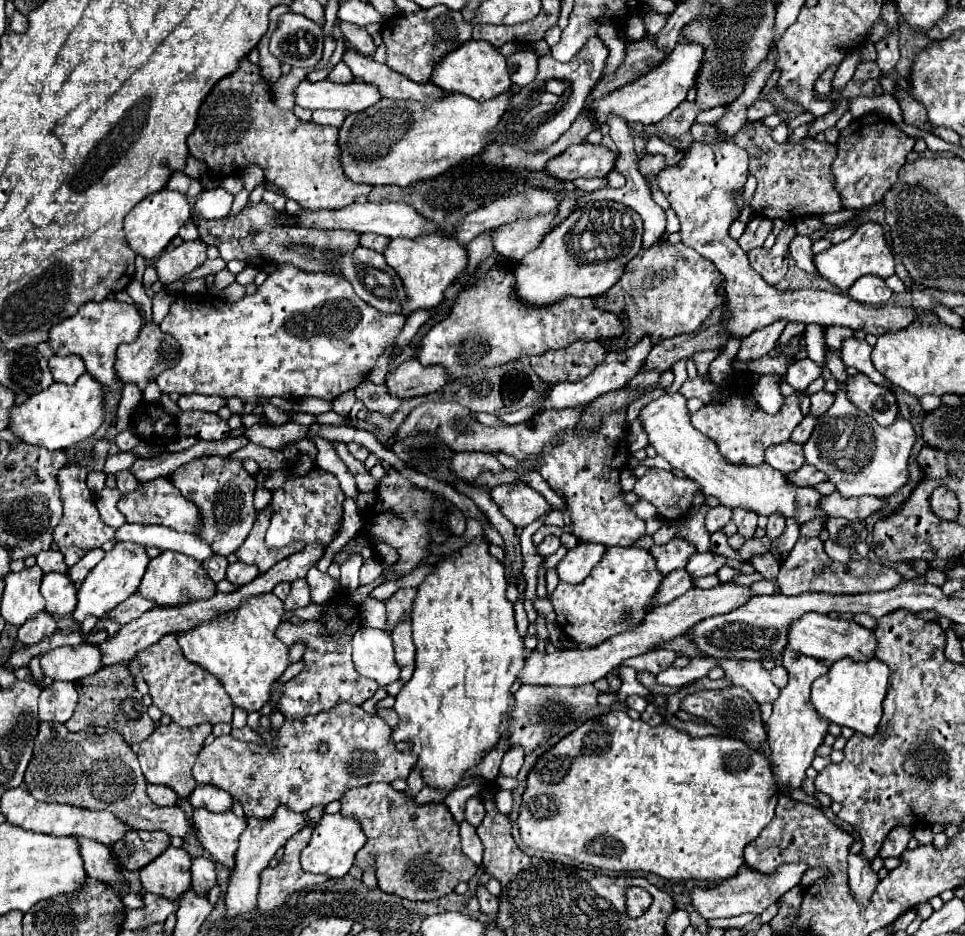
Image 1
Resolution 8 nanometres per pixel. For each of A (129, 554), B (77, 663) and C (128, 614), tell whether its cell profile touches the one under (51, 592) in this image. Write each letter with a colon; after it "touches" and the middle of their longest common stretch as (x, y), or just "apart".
A: touches (76, 601)
B: apart
C: apart

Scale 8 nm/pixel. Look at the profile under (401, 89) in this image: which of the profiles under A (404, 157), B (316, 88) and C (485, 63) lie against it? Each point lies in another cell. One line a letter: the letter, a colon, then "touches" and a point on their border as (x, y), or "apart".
A: touches (414, 100)
B: touches (375, 86)
C: touches (438, 85)

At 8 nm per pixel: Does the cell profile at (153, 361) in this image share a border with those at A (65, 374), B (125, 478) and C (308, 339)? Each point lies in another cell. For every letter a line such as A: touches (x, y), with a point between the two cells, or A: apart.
A: apart
B: apart
C: touches (179, 348)

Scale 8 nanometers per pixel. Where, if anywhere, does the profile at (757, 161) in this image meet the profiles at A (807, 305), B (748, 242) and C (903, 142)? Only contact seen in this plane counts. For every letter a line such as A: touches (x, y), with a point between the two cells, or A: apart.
A: touches (742, 148)
B: touches (764, 216)
C: touches (833, 178)

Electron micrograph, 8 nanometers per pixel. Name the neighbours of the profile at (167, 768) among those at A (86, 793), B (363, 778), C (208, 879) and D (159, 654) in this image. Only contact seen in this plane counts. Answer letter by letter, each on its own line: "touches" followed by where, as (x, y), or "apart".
A: touches (141, 769)
B: touches (193, 765)
C: apart
D: touches (191, 725)

